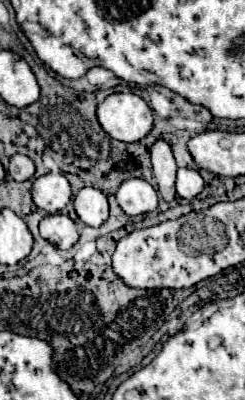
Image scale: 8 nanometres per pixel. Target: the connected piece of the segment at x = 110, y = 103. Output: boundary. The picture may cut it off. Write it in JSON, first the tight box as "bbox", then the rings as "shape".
{"bbox":[99,93,153,141],"shape":[[[113,93],[99,107],[101,127],[117,141],[141,141],[153,127],[149,105],[135,93]]]}

